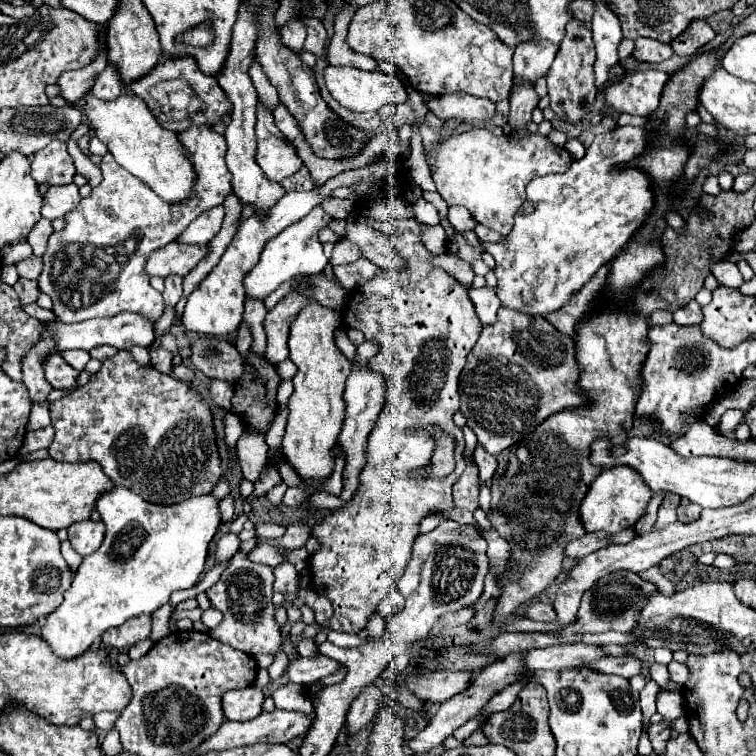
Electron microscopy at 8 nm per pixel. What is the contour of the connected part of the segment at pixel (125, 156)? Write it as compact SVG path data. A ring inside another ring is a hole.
M92 91L86 93L84 113L94 129L94 135L106 143L116 163L126 171L150 185L164 201L184 201L194 187L194 169L186 159L186 151L178 143L174 131L166 131L158 125L144 99L134 95L118 95L114 101L102 101Z

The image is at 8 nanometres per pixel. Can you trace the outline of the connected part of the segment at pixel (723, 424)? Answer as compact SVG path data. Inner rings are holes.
M730 409L730 411L726 411L726 413L722 415L720 423L718 423L718 433L728 433L728 431L736 429L738 423L740 423L740 419L742 419L742 415L744 415L744 413L738 411L738 409Z

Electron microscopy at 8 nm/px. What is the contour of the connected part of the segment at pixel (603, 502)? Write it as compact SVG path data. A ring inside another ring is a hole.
M630 467L606 469L594 479L594 483L590 485L590 491L586 493L586 497L580 505L582 525L584 525L586 533L594 533L594 531L616 533L616 531L628 529L630 525L634 525L640 519L650 497L652 497L650 489L644 485L642 477L634 469L630 469Z

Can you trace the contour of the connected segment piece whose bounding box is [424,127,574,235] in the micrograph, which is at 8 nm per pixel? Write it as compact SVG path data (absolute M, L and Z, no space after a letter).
M474 127L470 131L458 133L458 135L450 135L442 141L438 141L432 147L424 147L424 157L430 169L430 175L438 187L438 193L442 195L442 199L448 205L462 205L470 211L470 215L474 217L474 221L506 235L510 233L510 229L514 227L514 213L522 207L522 201L526 199L526 185L532 177L536 175L546 175L546 173L564 173L570 165L572 165L572 155L564 149L558 147L554 143L548 141L548 137L534 133L534 135L526 135L518 141L514 141L508 135L500 135L496 137L494 133L490 133L484 127Z

